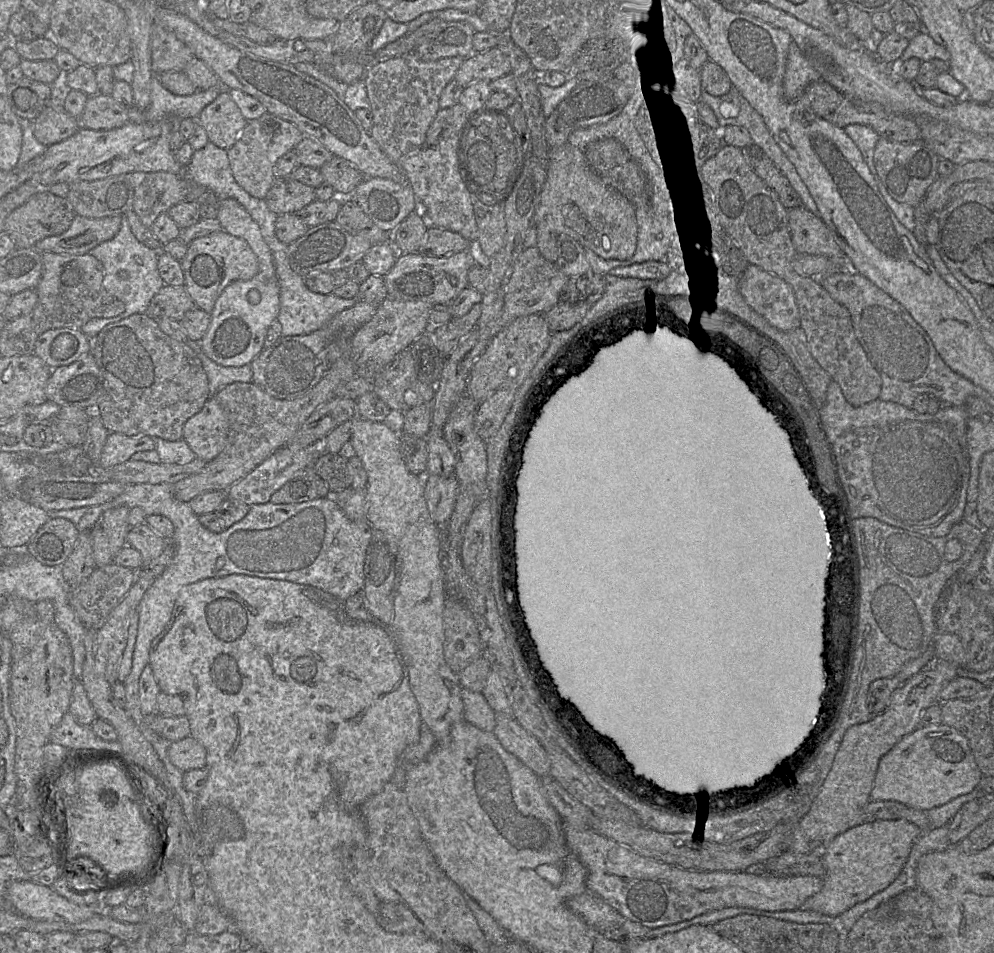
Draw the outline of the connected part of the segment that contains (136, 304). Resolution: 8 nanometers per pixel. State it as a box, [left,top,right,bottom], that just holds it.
[80,215,164,339]

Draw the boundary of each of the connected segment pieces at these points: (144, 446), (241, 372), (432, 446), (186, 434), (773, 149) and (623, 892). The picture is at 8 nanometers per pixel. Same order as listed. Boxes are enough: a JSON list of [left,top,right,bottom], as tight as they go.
[[99,433,155,469],[187,340,252,395],[426,428,455,475],[182,396,228,462],[700,85,818,216],[563,823,823,928]]

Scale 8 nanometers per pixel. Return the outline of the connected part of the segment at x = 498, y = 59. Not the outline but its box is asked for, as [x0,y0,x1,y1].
[454,47,512,88]

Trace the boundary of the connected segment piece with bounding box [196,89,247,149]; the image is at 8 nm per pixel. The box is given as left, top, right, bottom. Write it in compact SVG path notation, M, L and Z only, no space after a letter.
M223 89L217 98L199 113L196 122L203 127L210 143L221 149L229 149L237 141L247 120L243 117L239 108L231 99L228 90Z

